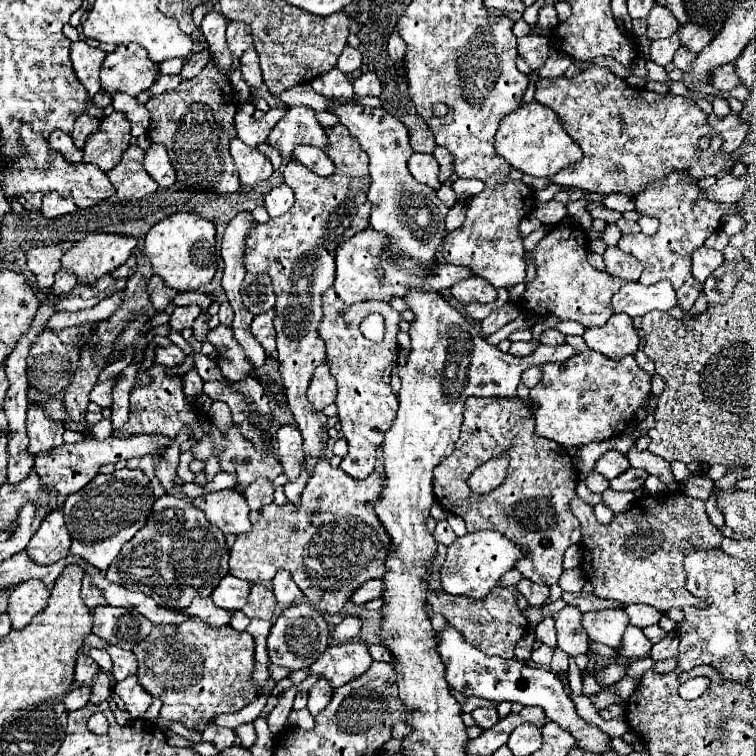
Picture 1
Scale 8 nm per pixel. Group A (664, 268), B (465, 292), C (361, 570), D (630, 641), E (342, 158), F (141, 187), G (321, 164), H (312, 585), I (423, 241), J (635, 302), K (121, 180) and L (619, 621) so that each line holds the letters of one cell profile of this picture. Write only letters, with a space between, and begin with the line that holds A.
A
B
C H
D
E
F K
G
I
J
L

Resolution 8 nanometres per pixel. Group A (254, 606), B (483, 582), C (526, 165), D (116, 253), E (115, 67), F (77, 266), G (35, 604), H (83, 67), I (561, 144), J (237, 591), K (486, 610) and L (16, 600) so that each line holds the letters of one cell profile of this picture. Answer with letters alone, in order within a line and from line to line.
A
B
C I
D F
E
G L
H
J
K

